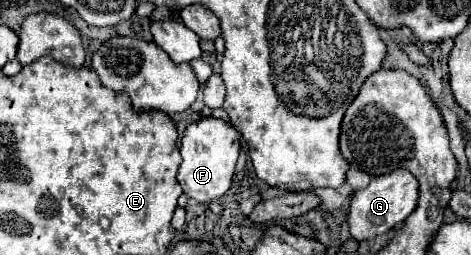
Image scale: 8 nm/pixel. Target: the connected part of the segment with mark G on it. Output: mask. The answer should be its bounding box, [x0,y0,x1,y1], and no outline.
[348,169,418,239]

